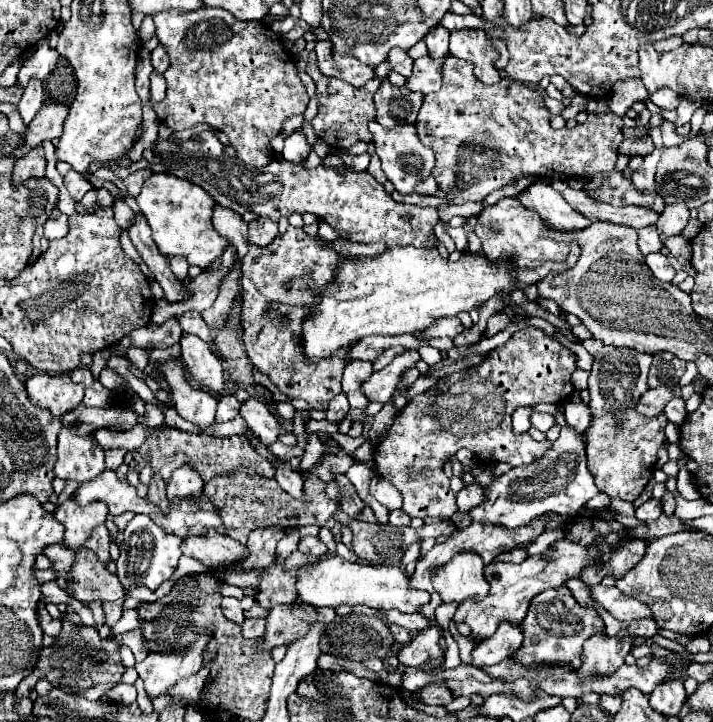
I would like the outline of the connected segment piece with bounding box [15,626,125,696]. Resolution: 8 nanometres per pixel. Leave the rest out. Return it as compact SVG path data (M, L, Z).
M83 626L83 630L63 634L57 638L57 642L51 648L41 650L35 672L31 676L27 676L15 692L17 692L17 696L29 696L29 692L37 684L35 674L39 674L41 678L47 678L53 686L61 686L61 688L69 688L69 690L83 690L83 688L91 688L97 684L119 684L121 676L125 672L125 666L119 660L117 648L119 648L119 644L115 640L111 640L111 638L101 640L101 636L97 634L95 628Z

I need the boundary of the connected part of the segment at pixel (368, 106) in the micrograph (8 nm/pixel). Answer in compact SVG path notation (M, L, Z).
M309 52L309 64L307 64L307 74L315 80L317 86L317 98L319 98L319 112L311 120L313 130L317 132L319 140L333 146L333 148L349 148L355 142L371 142L371 132L367 130L367 124L375 120L375 106L373 106L373 92L379 88L381 80L369 80L361 90L345 84L343 80L323 76L317 68L317 58L315 52Z

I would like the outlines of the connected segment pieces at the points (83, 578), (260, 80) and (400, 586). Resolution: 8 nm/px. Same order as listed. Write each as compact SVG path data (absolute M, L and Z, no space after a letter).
M79 548L73 568L67 572L67 594L77 598L79 602L107 602L121 600L125 596L125 588L117 580L115 574L103 566L99 556L89 548Z
M199 8L195 12L161 12L153 16L157 26L157 38L167 48L171 66L163 74L167 80L167 96L153 106L159 120L173 132L189 130L201 122L207 122L227 134L237 156L245 164L265 166L273 160L271 140L281 132L283 122L295 114L303 114L309 102L307 90L297 76L293 56L287 54L283 40L261 20L235 20L229 10Z
M333 556L323 562L313 562L305 572L297 572L297 594L301 602L313 606L357 606L365 604L369 608L395 608L399 612L417 612L419 606L429 602L429 594L423 590L413 590L409 578L399 566L377 566L363 562L347 562L341 556Z

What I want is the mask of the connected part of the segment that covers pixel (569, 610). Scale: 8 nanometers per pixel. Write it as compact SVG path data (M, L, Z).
M553 588L541 592L541 596L533 598L533 604L529 606L529 612L525 620L521 622L523 632L523 646L519 652L513 654L511 660L517 660L519 664L525 664L525 668L533 668L533 664L569 664L575 670L581 668L583 660L583 644L589 640L589 636L603 632L603 620L597 616L595 610L583 608L575 602L571 592L567 588Z

